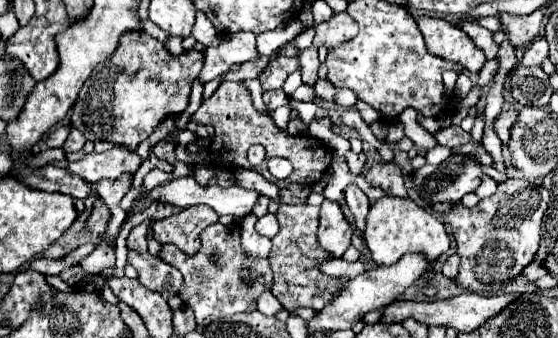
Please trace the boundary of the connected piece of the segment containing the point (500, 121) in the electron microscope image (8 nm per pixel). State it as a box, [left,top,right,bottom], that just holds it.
[494,110,518,142]

